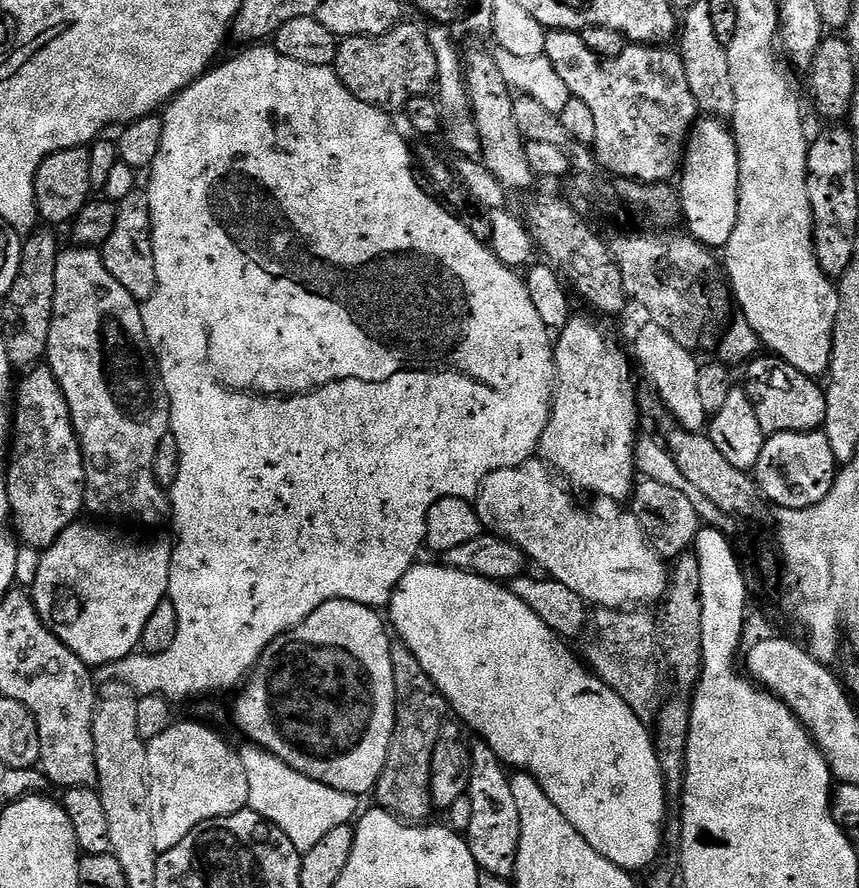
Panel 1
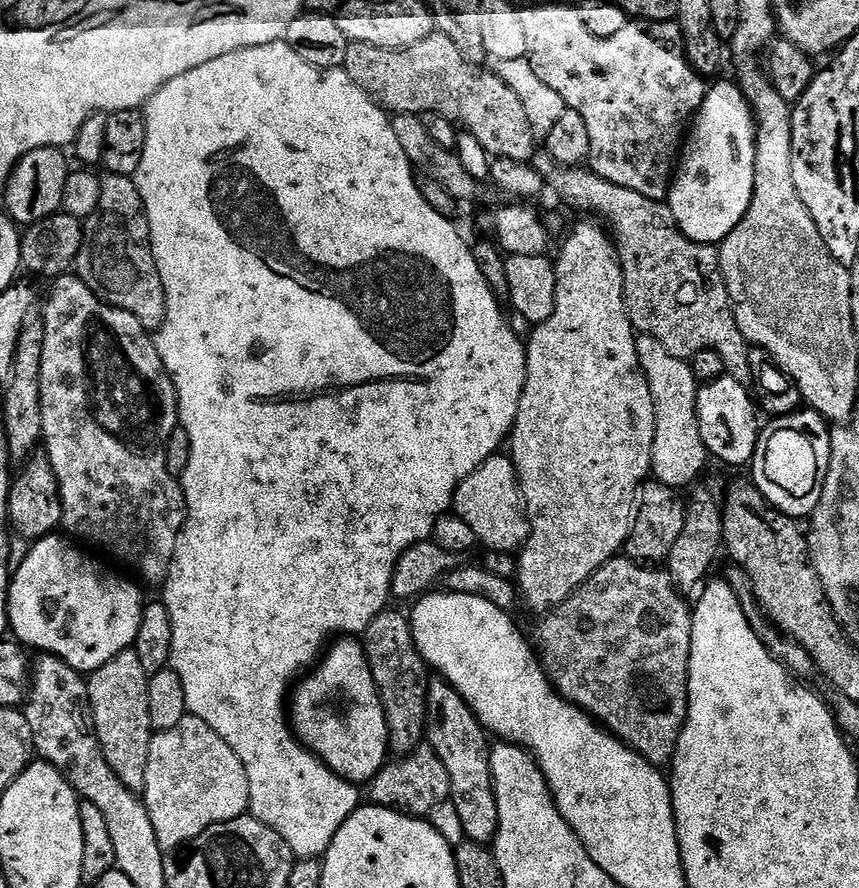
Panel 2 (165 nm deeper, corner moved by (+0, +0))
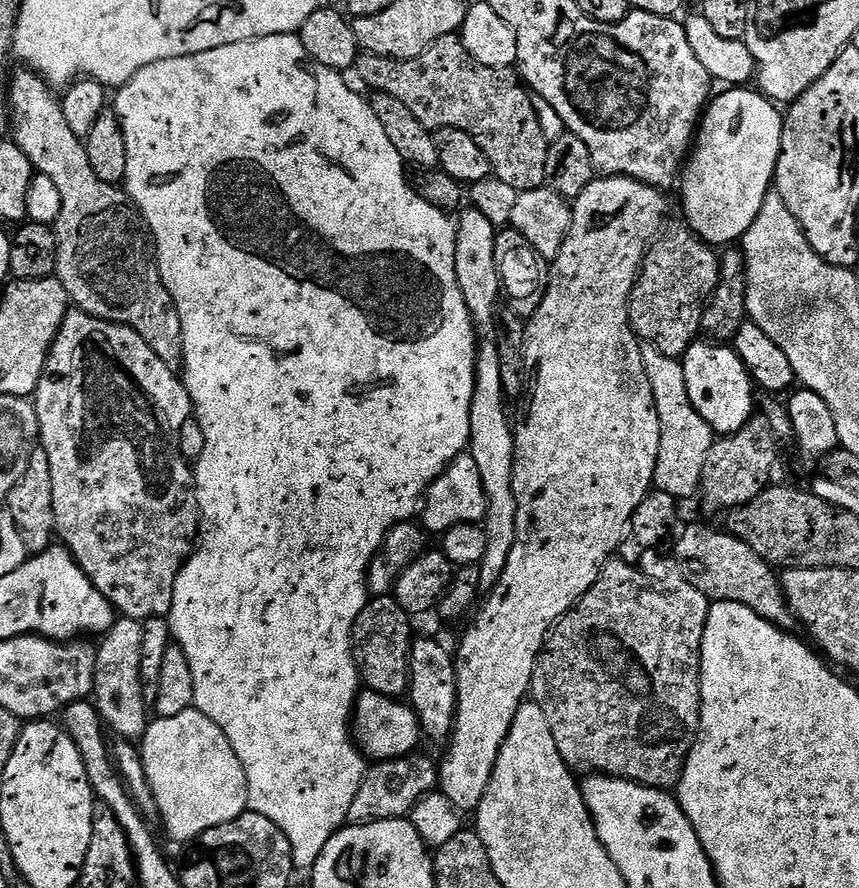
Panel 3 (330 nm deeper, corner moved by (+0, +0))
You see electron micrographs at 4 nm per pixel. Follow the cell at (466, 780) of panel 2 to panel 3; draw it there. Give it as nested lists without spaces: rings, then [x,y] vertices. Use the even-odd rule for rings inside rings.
[[[413,639],[408,663],[410,683],[408,696],[410,707],[415,712],[420,731],[432,740],[447,741],[452,735],[452,727],[456,721],[458,704],[458,684],[456,682],[456,661],[453,653],[448,652],[436,640]]]

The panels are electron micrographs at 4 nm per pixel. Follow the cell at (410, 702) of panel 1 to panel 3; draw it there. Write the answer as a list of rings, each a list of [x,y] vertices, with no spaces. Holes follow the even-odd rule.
[[[391,595],[369,599],[362,614],[358,614],[352,627],[352,657],[367,691],[389,698],[408,696],[408,663],[414,639],[412,624],[413,617],[408,616],[406,610],[402,610],[402,606],[398,606],[398,602]]]

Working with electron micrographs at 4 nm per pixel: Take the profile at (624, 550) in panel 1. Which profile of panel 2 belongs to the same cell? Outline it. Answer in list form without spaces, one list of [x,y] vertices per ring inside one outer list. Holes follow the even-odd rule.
[[[497,454],[486,458],[470,478],[458,486],[452,499],[451,511],[474,530],[481,545],[496,552],[512,552],[525,547],[528,539],[528,518],[520,494],[520,481],[516,479],[516,467],[507,455]]]

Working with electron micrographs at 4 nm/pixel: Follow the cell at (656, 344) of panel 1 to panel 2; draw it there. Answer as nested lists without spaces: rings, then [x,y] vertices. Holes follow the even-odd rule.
[[[643,334],[636,336],[638,362],[648,379],[650,394],[654,398],[654,450],[651,475],[655,483],[668,488],[687,489],[705,475],[704,467],[710,463],[708,447],[702,442],[702,430],[698,426],[698,381],[692,365],[682,358],[674,358],[658,338]]]

